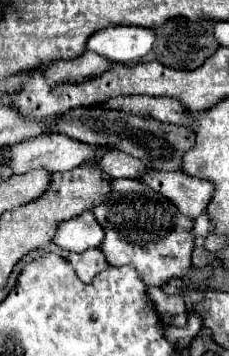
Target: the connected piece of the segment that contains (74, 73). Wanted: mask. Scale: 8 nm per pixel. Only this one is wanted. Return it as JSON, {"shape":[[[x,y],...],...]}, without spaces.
{"shape":[[[84,52],[74,60],[58,60],[46,66],[46,76],[52,84],[66,80],[86,80],[102,74],[108,68],[106,64],[110,62],[104,56],[96,56],[94,52]]]}

